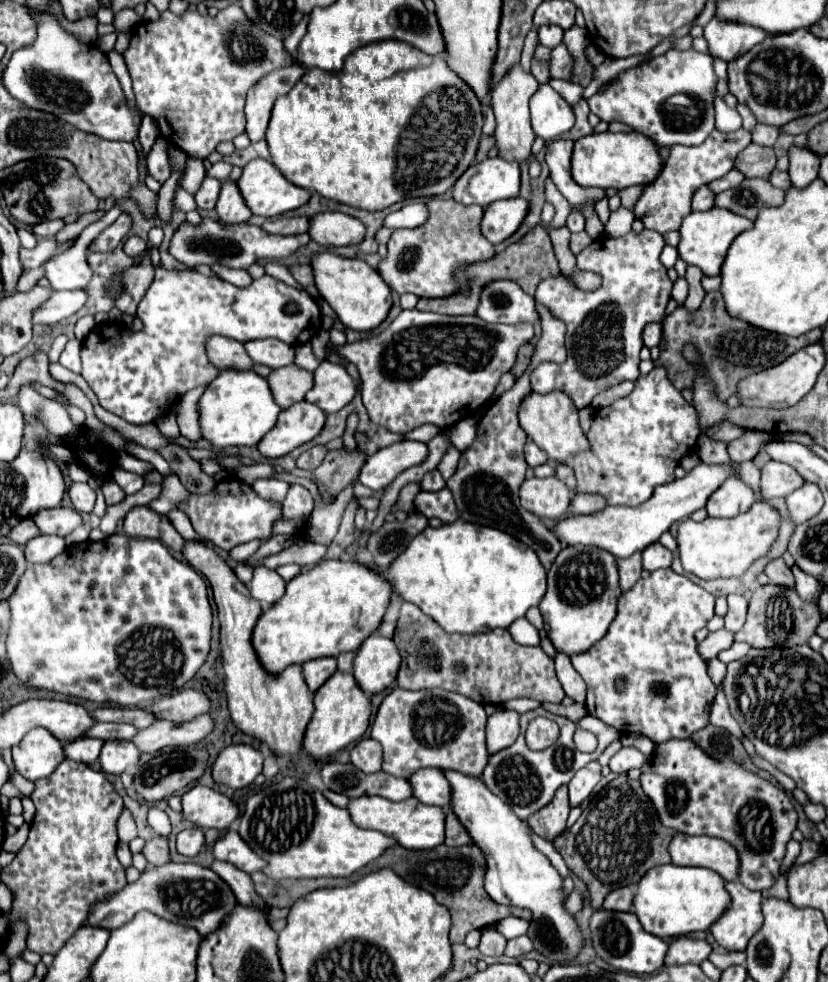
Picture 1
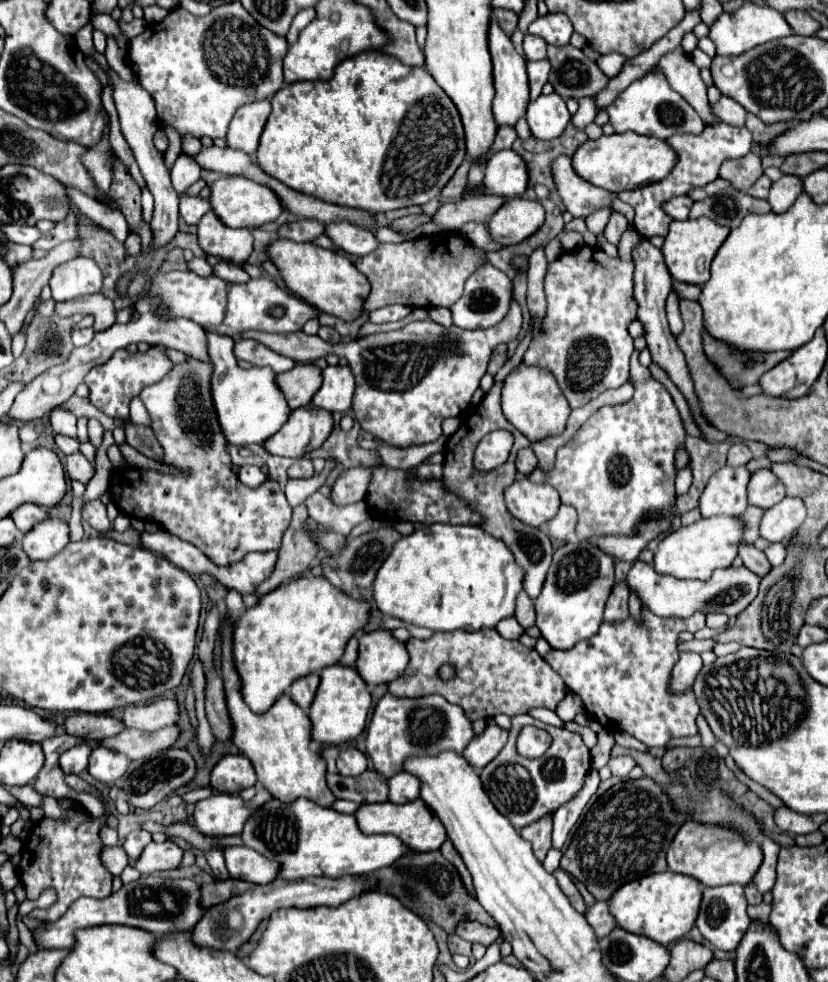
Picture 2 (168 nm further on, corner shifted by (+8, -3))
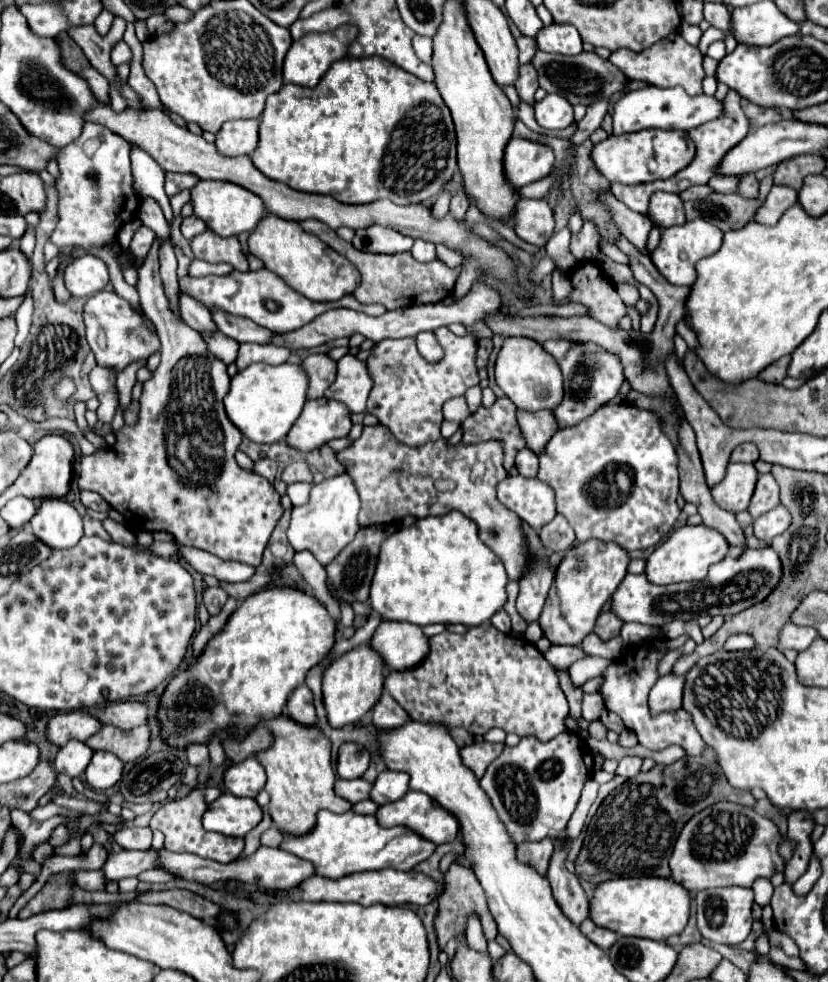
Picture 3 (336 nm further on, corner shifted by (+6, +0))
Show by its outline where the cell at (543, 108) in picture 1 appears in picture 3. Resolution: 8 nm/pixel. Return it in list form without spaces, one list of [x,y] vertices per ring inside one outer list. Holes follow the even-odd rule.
[[[546,94],[534,104],[536,122],[546,130],[562,130],[574,122],[572,104],[558,94]]]

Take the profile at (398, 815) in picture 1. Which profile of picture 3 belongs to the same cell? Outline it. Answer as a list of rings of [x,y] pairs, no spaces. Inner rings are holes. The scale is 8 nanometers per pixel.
[[[410,790],[402,800],[378,806],[374,816],[376,816],[378,824],[382,824],[386,828],[390,828],[390,826],[406,826],[412,832],[416,832],[418,836],[422,836],[422,838],[426,838],[426,840],[430,840],[434,844],[454,842],[456,836],[458,836],[458,820],[448,810],[444,810],[440,804],[436,804],[430,796],[426,796],[422,792],[414,792],[414,790]]]

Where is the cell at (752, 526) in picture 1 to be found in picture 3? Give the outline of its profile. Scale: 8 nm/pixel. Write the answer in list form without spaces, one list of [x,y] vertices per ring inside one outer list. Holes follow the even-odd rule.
[[[682,526],[676,528],[662,544],[656,546],[656,550],[648,556],[646,562],[646,576],[652,584],[674,584],[674,582],[698,582],[706,578],[706,572],[712,564],[720,562],[726,558],[730,550],[730,544],[726,538],[710,528],[710,526]]]

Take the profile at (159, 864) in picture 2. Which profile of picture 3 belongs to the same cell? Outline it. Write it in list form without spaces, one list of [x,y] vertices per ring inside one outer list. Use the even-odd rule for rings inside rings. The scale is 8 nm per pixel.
[[[148,848],[148,850],[122,850],[122,852],[110,852],[106,864],[104,864],[104,874],[106,882],[108,880],[122,880],[128,876],[138,876],[144,870],[156,868],[158,866],[158,850]]]

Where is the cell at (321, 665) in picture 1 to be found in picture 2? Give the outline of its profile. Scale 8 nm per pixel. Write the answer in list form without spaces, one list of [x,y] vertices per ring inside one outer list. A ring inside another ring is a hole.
[[[310,673],[308,677],[304,677],[304,679],[298,679],[296,683],[292,683],[292,687],[288,689],[288,695],[292,697],[292,701],[300,707],[300,709],[304,709],[304,711],[308,711],[310,709],[310,705],[312,705],[312,701],[314,701],[314,693],[316,693],[316,689],[318,689],[318,673]]]

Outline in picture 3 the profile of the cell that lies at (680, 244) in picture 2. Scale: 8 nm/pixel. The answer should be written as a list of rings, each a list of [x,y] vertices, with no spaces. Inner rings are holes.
[[[692,220],[686,222],[682,226],[670,226],[662,230],[662,240],[658,244],[658,248],[650,254],[650,258],[654,260],[656,268],[664,274],[664,278],[672,284],[680,284],[680,286],[692,286],[694,280],[698,278],[698,272],[694,268],[694,262],[718,252],[720,244],[722,244],[722,230],[714,224],[708,224],[706,220]]]

